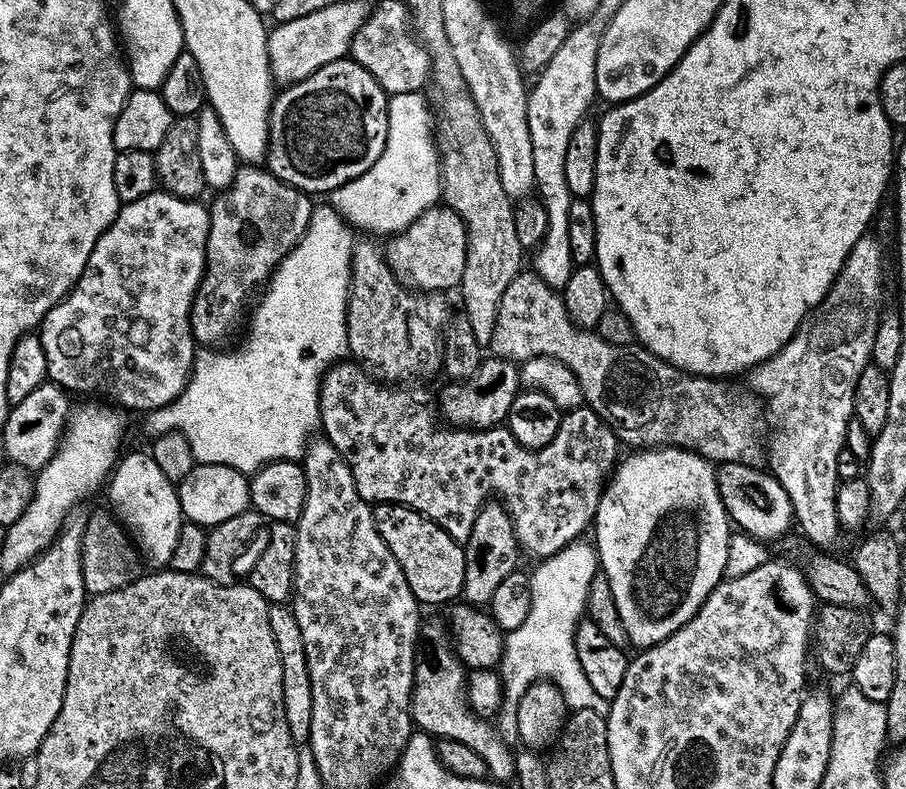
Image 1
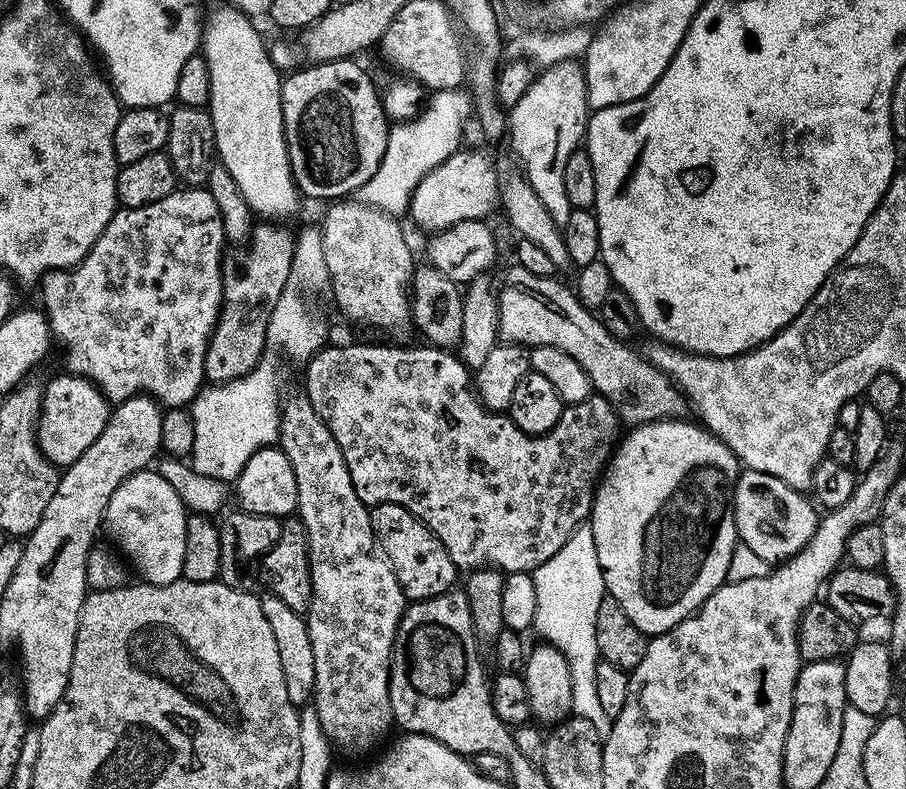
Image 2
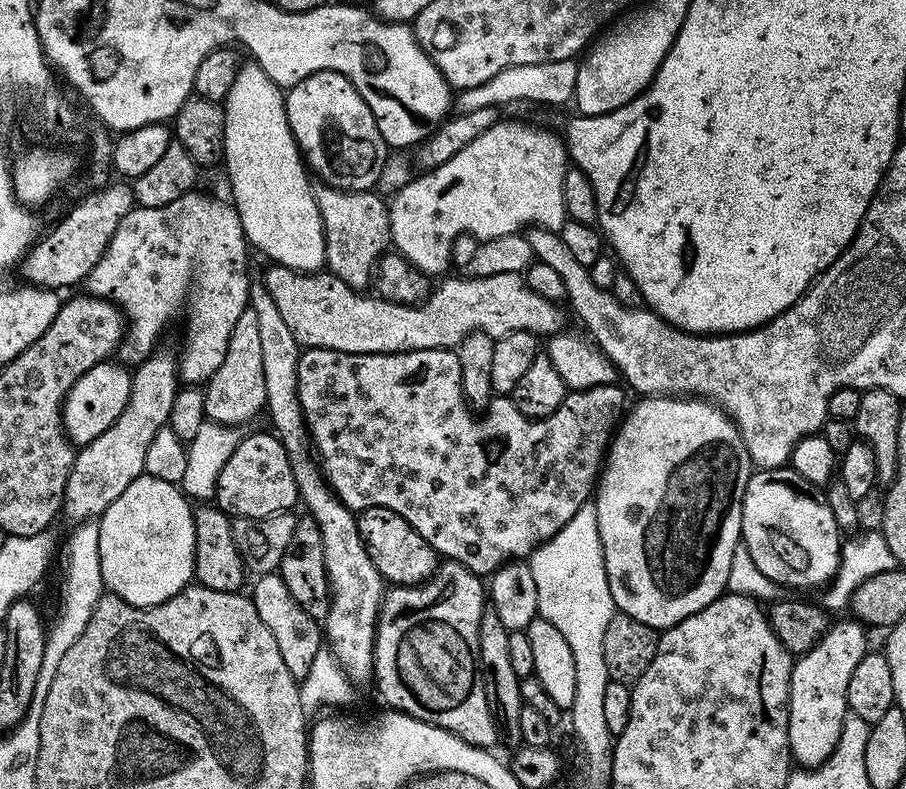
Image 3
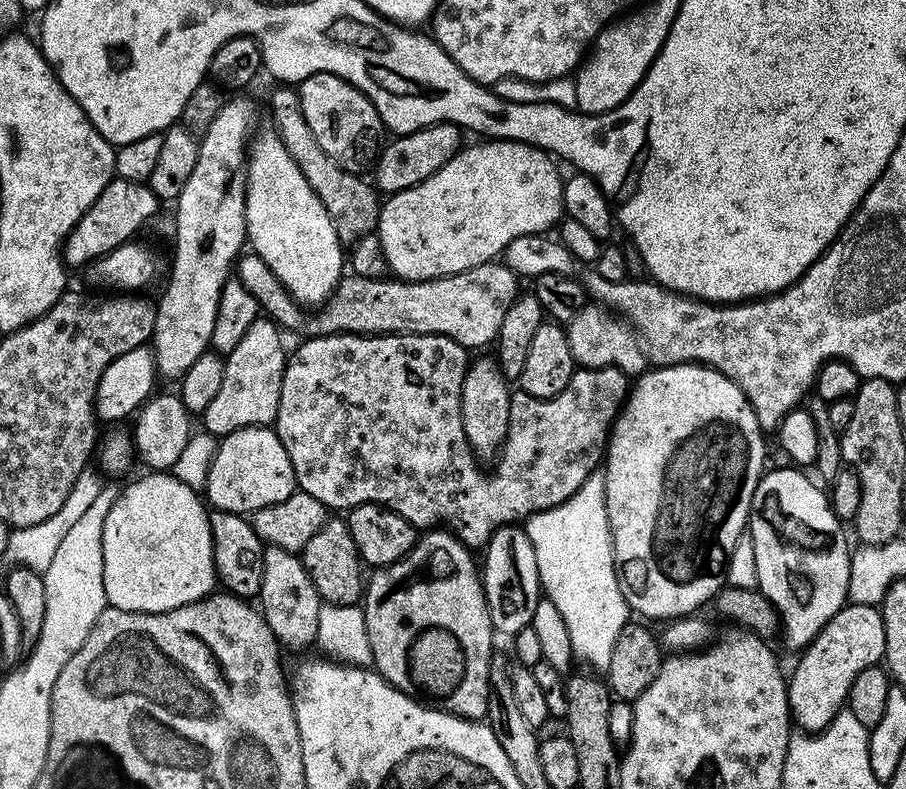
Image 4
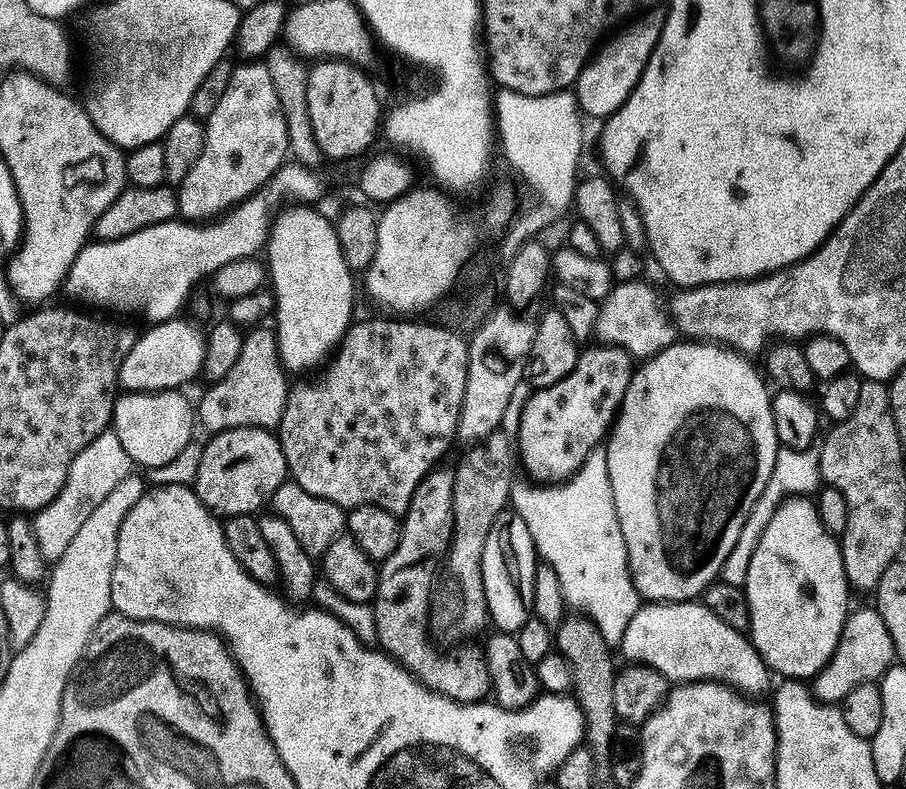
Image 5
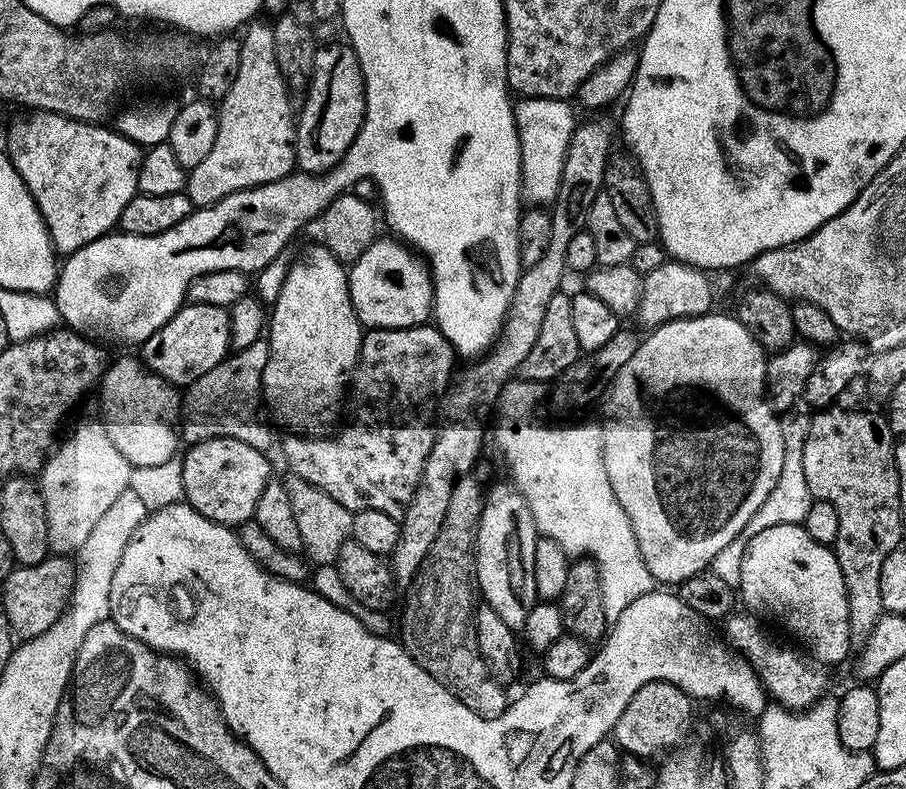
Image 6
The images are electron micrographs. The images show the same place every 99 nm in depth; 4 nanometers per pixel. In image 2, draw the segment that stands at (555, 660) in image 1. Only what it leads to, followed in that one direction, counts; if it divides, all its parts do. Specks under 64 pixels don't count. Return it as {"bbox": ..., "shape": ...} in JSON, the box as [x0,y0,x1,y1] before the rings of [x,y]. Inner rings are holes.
{"bbox":[531,526,610,729],"shape":[[[581,526],[576,528],[574,534],[570,534],[570,538],[566,538],[562,550],[558,550],[558,554],[554,554],[554,558],[542,562],[542,566],[538,566],[535,572],[531,573],[531,578],[538,598],[538,606],[534,614],[534,632],[540,635],[541,641],[553,644],[558,650],[562,650],[566,662],[570,662],[570,676],[574,678],[575,715],[594,722],[594,726],[598,729],[607,729],[610,718],[605,710],[602,710],[601,700],[598,699],[597,693],[597,671],[602,659],[598,650],[598,638],[596,637],[598,606],[602,606],[606,589],[591,527]]]}

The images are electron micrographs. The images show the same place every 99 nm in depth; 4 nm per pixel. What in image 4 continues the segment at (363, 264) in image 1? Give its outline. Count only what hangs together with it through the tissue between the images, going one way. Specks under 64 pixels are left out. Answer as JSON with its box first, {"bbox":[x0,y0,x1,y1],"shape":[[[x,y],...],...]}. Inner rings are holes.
{"bbox":[268,86,381,246],"shape":[[[276,86],[272,97],[268,100],[268,108],[272,111],[274,131],[279,136],[282,146],[290,153],[290,158],[298,162],[298,170],[306,174],[306,182],[310,182],[310,190],[318,194],[322,206],[326,206],[326,214],[334,222],[334,230],[338,234],[341,245],[351,246],[364,236],[375,233],[380,223],[381,197],[377,189],[363,175],[348,172],[318,142],[314,139],[314,133],[310,126],[306,126],[306,116],[302,114],[302,102],[299,91],[292,86]]]}

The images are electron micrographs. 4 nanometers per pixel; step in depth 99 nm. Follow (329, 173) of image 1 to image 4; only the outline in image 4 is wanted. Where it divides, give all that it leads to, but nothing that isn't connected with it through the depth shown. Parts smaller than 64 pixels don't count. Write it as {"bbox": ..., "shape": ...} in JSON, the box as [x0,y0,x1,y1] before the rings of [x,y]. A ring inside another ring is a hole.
{"bbox":[298,72,386,174],"shape":[[[325,72],[301,80],[298,91],[306,126],[310,126],[318,146],[348,172],[360,174],[365,171],[363,168],[371,169],[381,153],[380,135],[385,135],[386,129],[370,98],[366,98],[362,90],[350,86],[350,82]]]}

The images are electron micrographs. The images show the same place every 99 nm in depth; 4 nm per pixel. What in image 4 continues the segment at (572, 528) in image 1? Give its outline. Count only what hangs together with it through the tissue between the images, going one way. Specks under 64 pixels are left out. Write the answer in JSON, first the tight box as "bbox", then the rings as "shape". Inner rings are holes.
{"bbox":[274,332,630,550],"shape":[[[339,332],[329,336],[309,336],[301,339],[296,349],[291,349],[284,366],[282,378],[282,394],[278,398],[278,414],[274,421],[274,431],[286,446],[286,454],[290,454],[290,462],[294,466],[296,487],[299,491],[310,494],[310,498],[318,498],[329,510],[344,508],[351,510],[359,504],[380,504],[406,518],[417,530],[431,530],[437,526],[453,532],[470,550],[483,549],[488,539],[500,528],[519,525],[527,521],[533,512],[545,512],[562,502],[569,500],[574,493],[590,478],[592,473],[601,467],[606,456],[608,437],[612,435],[612,425],[624,407],[630,391],[630,377],[617,368],[582,368],[573,372],[566,390],[554,398],[534,398],[530,394],[516,390],[510,398],[510,426],[504,439],[504,447],[498,453],[492,473],[487,476],[478,463],[475,452],[468,445],[466,430],[462,426],[462,410],[460,395],[462,382],[470,363],[469,349],[463,348],[454,338],[435,336],[434,334],[404,334],[389,332],[387,336],[359,336],[353,332]]]}

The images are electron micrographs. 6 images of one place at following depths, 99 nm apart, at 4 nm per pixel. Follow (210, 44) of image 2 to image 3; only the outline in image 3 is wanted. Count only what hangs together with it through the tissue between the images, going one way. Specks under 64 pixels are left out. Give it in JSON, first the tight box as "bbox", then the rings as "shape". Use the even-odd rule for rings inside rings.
{"bbox":[222,62,325,272],"shape":[[[244,62],[240,65],[240,72],[234,78],[234,84],[230,86],[228,96],[222,101],[224,110],[224,155],[222,157],[222,165],[228,171],[228,184],[232,187],[231,199],[238,214],[241,216],[242,226],[247,236],[247,241],[253,249],[256,248],[260,252],[265,252],[267,258],[273,264],[281,264],[287,268],[292,268],[296,272],[318,272],[325,267],[324,262],[324,223],[320,217],[320,207],[316,204],[316,193],[313,185],[308,185],[310,181],[310,172],[306,167],[306,161],[296,144],[294,134],[290,130],[290,122],[286,118],[286,106],[284,105],[285,93],[279,84],[276,84],[268,77],[254,62]]]}

